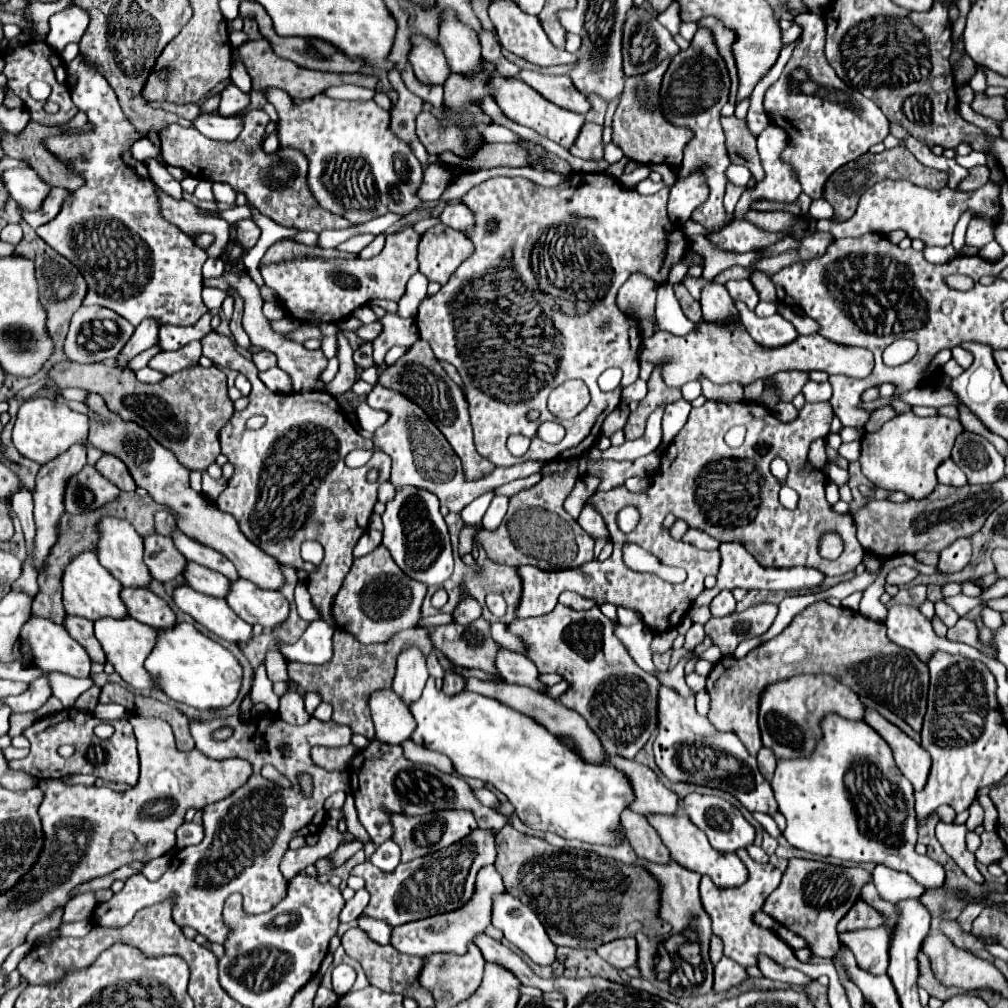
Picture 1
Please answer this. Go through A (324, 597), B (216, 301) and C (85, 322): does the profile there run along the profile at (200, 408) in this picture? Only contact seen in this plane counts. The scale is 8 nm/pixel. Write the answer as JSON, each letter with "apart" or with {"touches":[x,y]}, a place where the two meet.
{"A":{"touches":[219,432]},"B":"apart","C":{"touches":[83,363]}}

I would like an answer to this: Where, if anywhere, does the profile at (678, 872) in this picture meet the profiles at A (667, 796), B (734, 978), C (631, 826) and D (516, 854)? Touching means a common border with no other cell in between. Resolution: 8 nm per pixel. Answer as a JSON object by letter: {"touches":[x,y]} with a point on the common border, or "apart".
{"A":"apart","B":{"touches":[714,978]},"C":{"touches":[656,863]},"D":{"touches":[655,879]}}

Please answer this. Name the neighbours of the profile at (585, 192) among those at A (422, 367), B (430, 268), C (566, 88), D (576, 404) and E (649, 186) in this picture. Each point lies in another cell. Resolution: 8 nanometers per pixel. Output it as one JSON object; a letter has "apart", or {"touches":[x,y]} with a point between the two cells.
{"A":{"touches":[472,432]},"B":{"touches":[465,258]},"C":"apart","D":{"touches":[580,411]},"E":{"touches":[650,193]}}

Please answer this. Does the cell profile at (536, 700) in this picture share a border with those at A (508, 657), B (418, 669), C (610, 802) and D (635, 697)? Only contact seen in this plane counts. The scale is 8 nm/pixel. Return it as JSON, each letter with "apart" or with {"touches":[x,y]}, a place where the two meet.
{"A":{"touches":[525,686]},"B":"apart","C":{"touches":[513,708]},"D":{"touches":[585,723]}}

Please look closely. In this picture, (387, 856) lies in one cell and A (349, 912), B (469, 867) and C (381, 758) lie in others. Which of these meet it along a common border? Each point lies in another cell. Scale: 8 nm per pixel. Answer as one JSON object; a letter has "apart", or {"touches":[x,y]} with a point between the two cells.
{"A":"apart","B":{"touches":[381,868]},"C":{"touches":[383,842]}}

